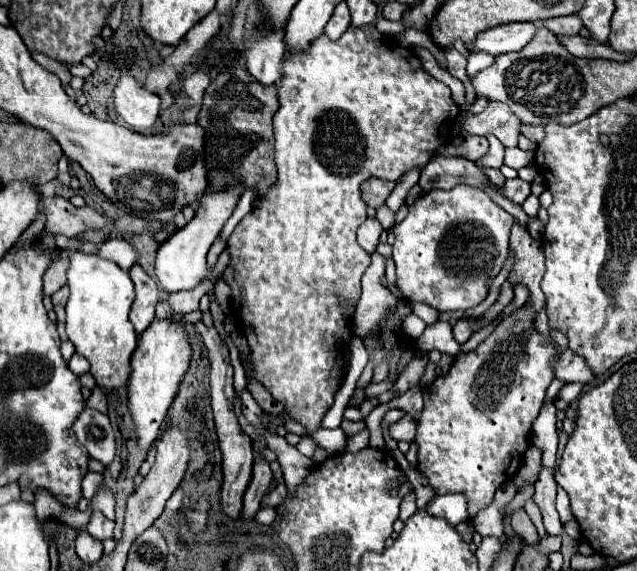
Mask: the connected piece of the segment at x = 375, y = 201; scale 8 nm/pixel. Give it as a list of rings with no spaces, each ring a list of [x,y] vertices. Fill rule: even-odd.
[[[370,177],[368,181],[364,181],[364,183],[360,185],[364,203],[366,203],[368,207],[374,207],[374,209],[382,207],[384,201],[386,201],[386,197],[392,193],[394,185],[396,185],[396,183],[382,181],[382,179],[378,179],[378,177]]]

